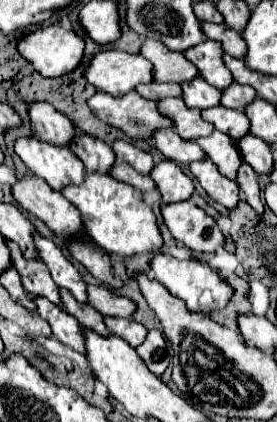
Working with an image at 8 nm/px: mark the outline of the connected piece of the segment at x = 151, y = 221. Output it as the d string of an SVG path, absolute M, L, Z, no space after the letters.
M85 172L85 180L79 186L63 188L61 194L77 206L87 234L95 240L95 244L101 244L103 250L125 258L125 256L161 248L163 238L157 228L155 214L143 202L141 192L137 192L137 188L119 180L113 180L113 176L109 174Z

